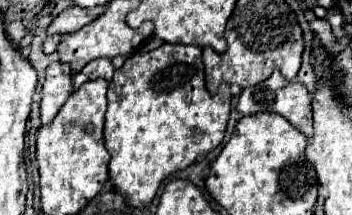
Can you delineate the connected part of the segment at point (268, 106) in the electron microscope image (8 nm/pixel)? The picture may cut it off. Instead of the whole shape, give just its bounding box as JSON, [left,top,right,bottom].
[238,68,312,138]

